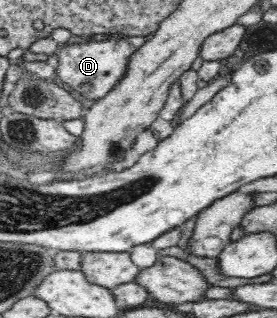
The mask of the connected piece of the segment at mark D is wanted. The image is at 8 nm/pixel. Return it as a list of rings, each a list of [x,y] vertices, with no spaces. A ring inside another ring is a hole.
[[[119,36],[84,44],[65,44],[57,51],[56,74],[68,88],[81,93],[85,99],[97,102],[105,98],[125,78],[131,55],[137,50],[139,49],[135,49],[128,40]]]

